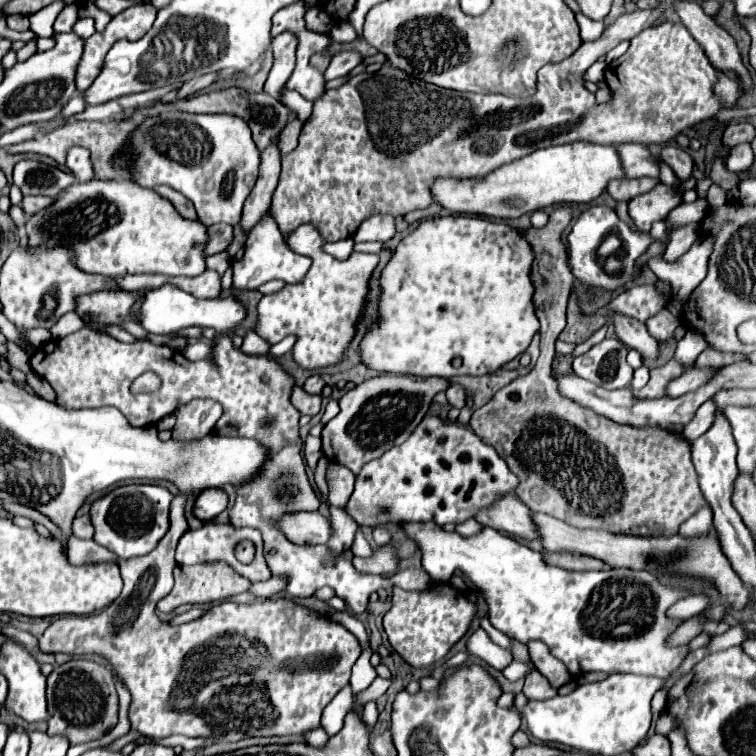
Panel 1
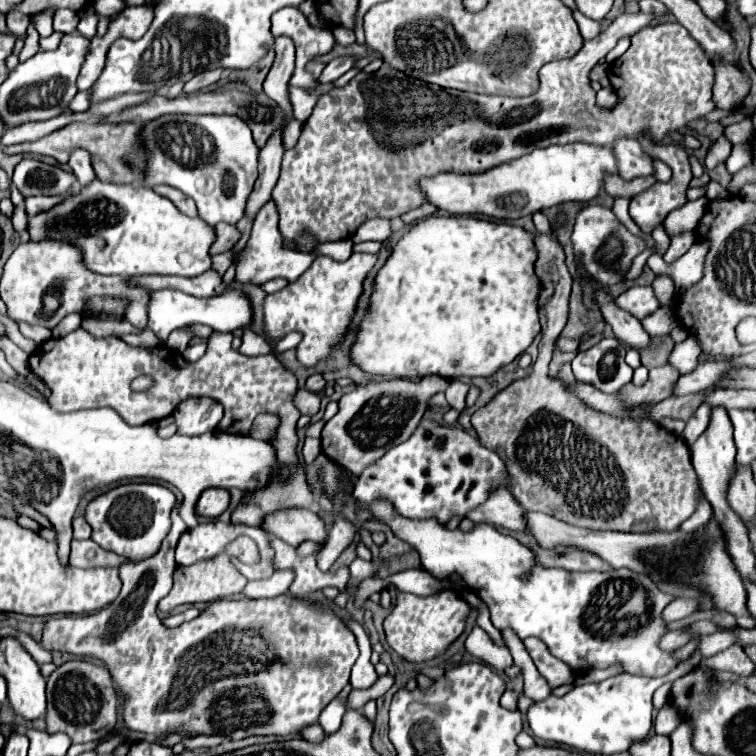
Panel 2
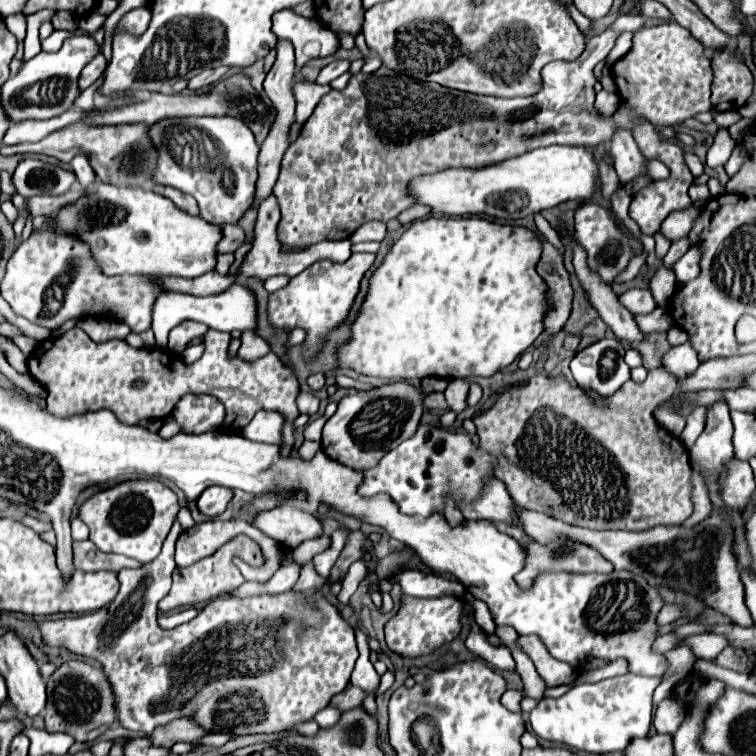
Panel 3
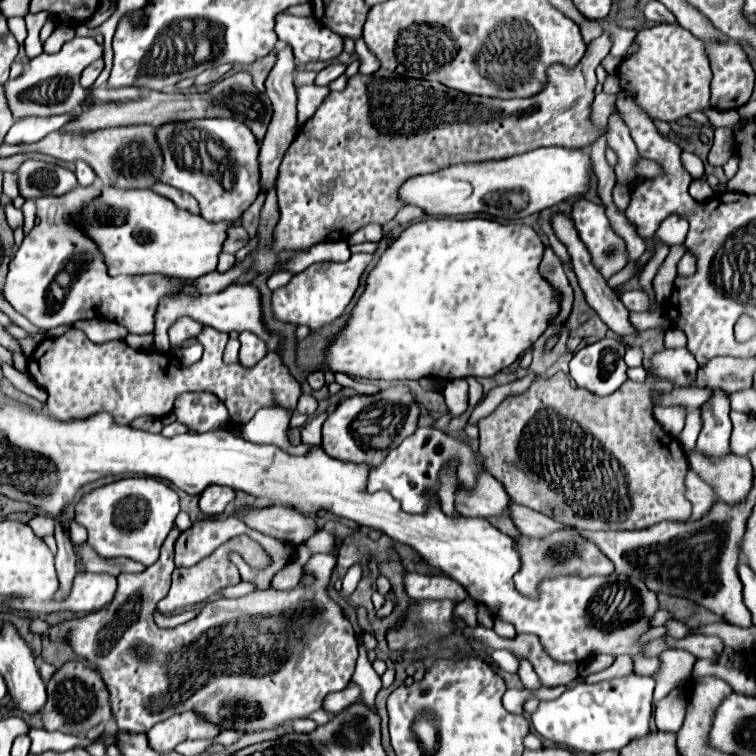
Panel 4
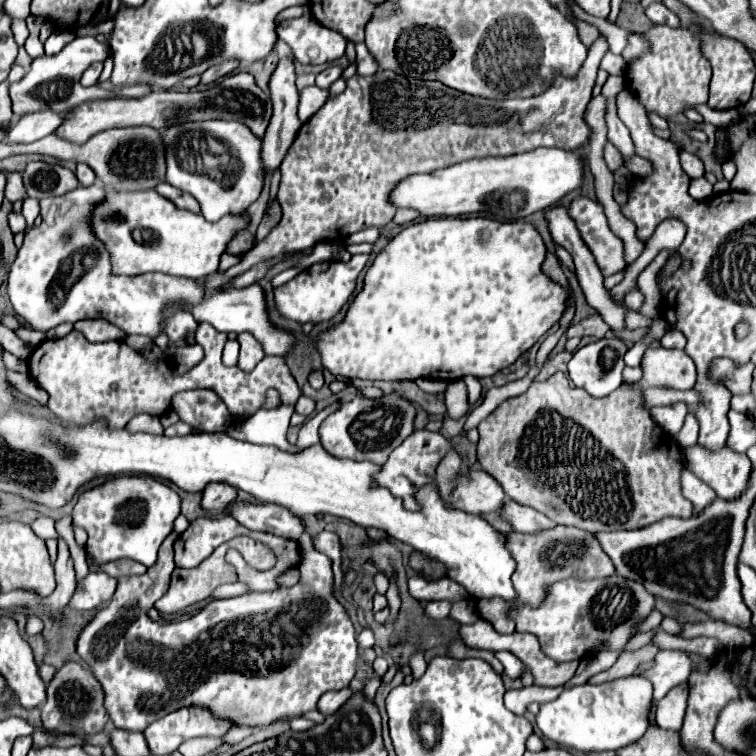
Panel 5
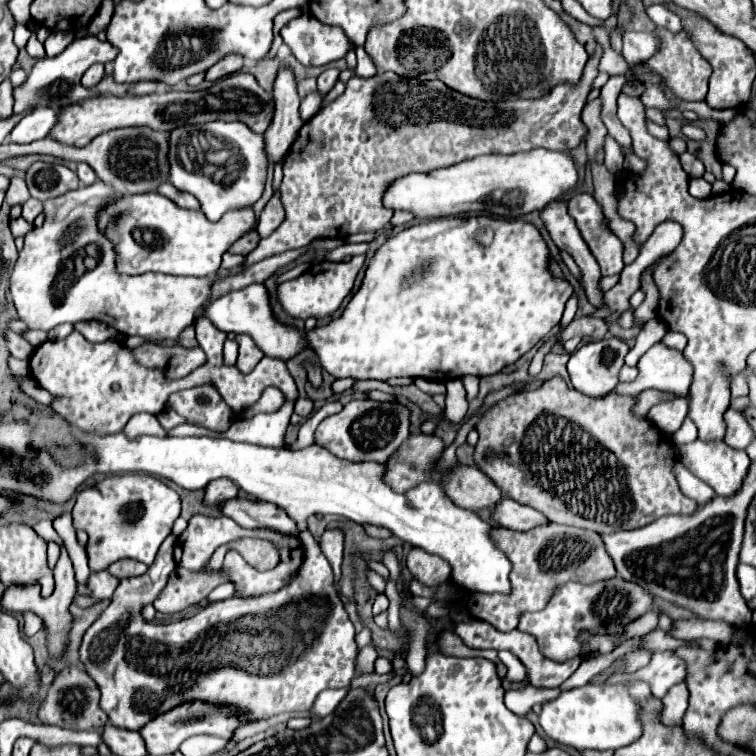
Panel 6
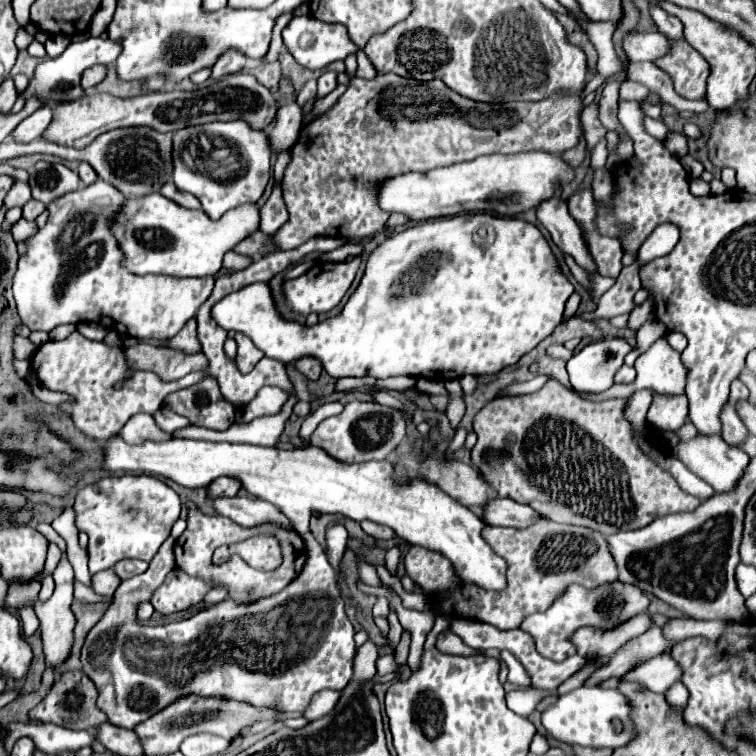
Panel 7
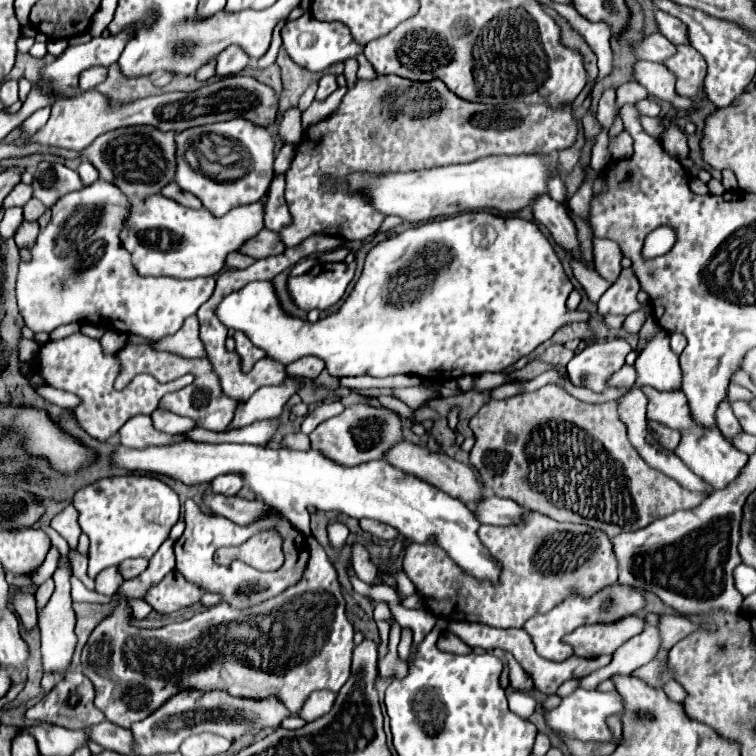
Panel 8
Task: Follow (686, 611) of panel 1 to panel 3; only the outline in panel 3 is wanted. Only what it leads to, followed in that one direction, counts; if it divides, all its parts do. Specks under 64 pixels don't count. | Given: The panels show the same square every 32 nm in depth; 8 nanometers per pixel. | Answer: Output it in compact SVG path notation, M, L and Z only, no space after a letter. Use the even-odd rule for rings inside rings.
M664 606L664 610L662 610L662 612L658 612L656 622L662 626L662 624L676 622L680 616L682 616L682 608L680 608L680 606Z

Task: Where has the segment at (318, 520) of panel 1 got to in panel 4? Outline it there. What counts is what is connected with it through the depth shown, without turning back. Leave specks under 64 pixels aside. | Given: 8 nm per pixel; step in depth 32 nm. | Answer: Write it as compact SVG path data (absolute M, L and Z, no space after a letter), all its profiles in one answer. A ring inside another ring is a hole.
M272 504L268 508L248 508L240 510L238 516L246 526L264 532L268 536L276 536L280 540L288 540L292 544L300 544L316 532L314 520L284 504Z

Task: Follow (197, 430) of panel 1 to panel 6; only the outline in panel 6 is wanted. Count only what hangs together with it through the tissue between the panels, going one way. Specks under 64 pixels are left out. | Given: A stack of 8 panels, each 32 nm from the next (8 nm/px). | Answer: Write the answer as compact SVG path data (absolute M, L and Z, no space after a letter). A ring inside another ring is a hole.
M212 384L176 392L168 398L168 406L182 414L190 424L224 432L232 424L232 408L226 404Z

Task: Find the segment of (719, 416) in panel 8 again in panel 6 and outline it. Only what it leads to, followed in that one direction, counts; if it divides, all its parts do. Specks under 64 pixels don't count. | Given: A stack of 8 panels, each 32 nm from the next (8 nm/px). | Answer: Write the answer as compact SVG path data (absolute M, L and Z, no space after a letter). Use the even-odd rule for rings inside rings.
M728 408L724 412L724 422L726 422L726 434L724 434L724 442L736 450L744 450L750 440L754 438L748 422L744 420L744 416L734 410L734 408Z

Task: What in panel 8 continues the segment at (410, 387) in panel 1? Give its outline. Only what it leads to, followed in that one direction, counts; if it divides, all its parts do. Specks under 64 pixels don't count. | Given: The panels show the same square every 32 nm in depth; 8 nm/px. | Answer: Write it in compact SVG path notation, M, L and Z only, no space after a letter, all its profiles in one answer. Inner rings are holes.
M366 402L348 406L340 416L322 422L310 434L312 448L324 452L328 460L342 466L358 466L370 460L378 460L388 452L388 448L392 448L392 444L400 442L400 438L402 438L400 416L388 408L374 408Z

